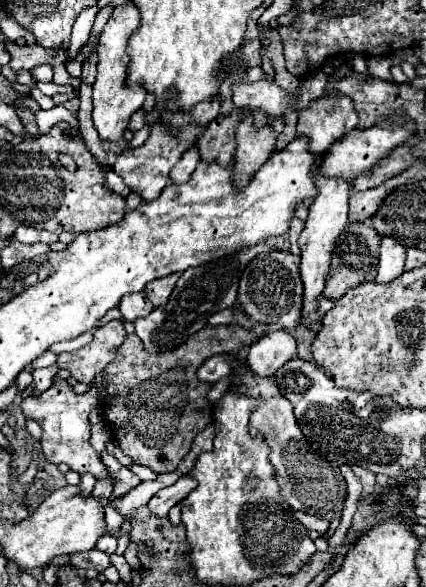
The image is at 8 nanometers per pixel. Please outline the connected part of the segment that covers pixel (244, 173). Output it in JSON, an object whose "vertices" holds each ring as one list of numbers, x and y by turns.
{"vertices":[[246,114,244,122,240,122,236,128,236,142,238,148,234,154,234,182,238,186,244,186,270,156,276,146,276,138,268,126,256,130,252,126,252,116]]}

